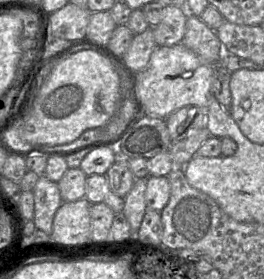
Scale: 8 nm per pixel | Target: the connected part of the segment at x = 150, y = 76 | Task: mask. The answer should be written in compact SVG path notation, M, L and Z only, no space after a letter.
M183 43L173 46L157 46L152 52L147 66L130 77L132 81L135 81L135 93L141 108L141 114L137 114L132 118L133 123L140 119L140 115L166 119L170 114L185 106L198 106L205 110L209 96L212 94L214 71L215 65L203 63Z

